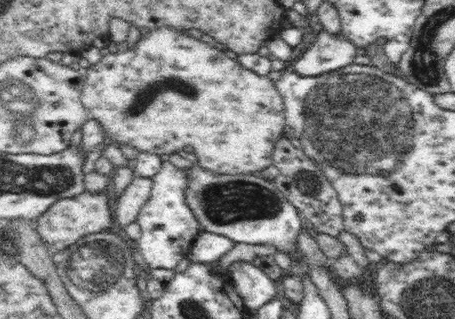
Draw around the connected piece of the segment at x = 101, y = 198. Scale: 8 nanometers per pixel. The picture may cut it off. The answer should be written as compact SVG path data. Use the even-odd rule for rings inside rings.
M85 190L77 194L77 197L61 198L33 221L33 227L43 243L53 245L58 252L64 251L77 240L81 240L81 237L116 228L114 217L111 217L111 209L109 209L111 202L109 194L107 190L95 193Z

